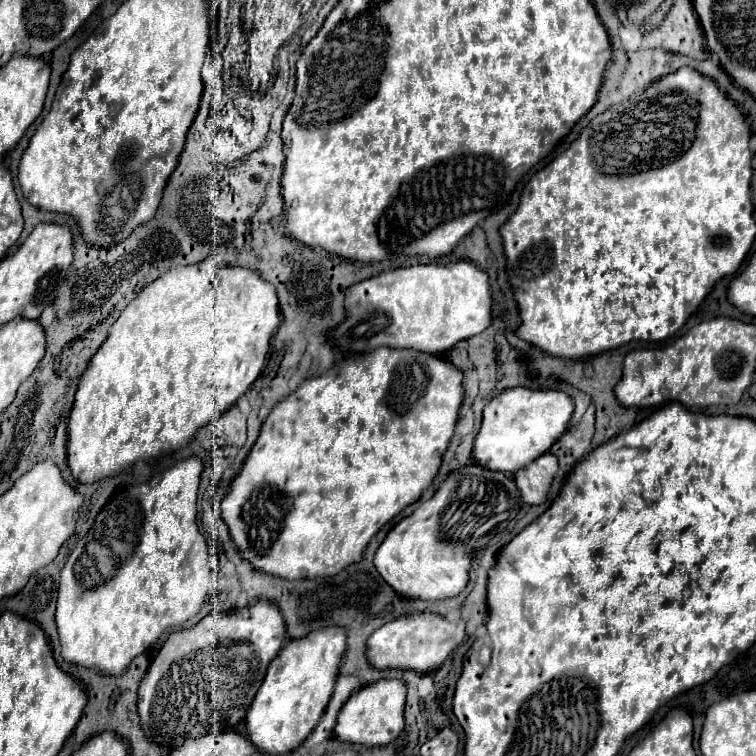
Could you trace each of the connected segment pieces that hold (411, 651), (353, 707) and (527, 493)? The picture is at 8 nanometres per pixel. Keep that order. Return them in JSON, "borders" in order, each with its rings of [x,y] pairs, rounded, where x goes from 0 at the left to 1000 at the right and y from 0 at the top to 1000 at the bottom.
{"borders":[[[[573,810],[533,812],[525,820],[504,828],[496,839],[491,839],[491,844],[485,847],[485,870],[501,886],[544,884],[554,889],[573,889],[610,852],[615,841],[615,825],[618,825],[615,820],[594,823],[583,812],[573,812]]],[[[499,899],[499,902],[483,905],[480,910],[475,910],[475,915],[470,915],[459,926],[459,931],[454,931],[443,960],[443,976],[454,981],[483,984],[483,987],[515,984],[533,968],[536,921],[538,921],[538,905],[533,899]]],[[[721,598],[710,608],[705,608],[697,619],[684,622],[681,640],[689,648],[692,664],[702,669],[718,667],[737,622],[739,622],[739,611],[731,598]]]]}

